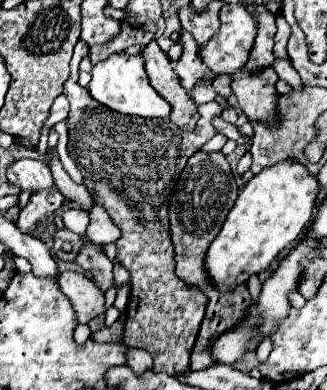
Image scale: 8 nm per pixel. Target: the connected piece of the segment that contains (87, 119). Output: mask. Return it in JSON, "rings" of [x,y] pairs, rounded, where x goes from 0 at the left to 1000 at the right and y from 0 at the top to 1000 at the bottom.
{"rings":[[[239,108],[226,123],[226,144],[214,154],[214,200],[196,215],[196,241],[214,256],[214,297],[208,297],[208,395],[232,415],[239,436],[287,467],[287,518],[306,523],[343,559],[343,569],[367,585],[373,605],[349,621],[361,636],[361,667],[367,677],[398,697],[398,774],[385,790],[391,821],[379,846],[379,882],[404,892],[440,892],[471,918],[471,954],[508,954],[508,959],[544,959],[575,949],[581,933],[581,897],[593,887],[599,856],[612,846],[612,831],[630,805],[636,764],[618,744],[569,728],[557,713],[538,708],[538,667],[532,667],[532,626],[520,600],[520,559],[514,559],[514,523],[520,503],[538,482],[538,467],[575,415],[575,405],[612,385],[654,344],[661,328],[648,318],[654,297],[679,297],[679,272],[667,262],[636,262],[606,272],[612,277],[612,308],[599,323],[599,338],[557,338],[532,313],[520,308],[446,308],[416,297],[379,297],[367,287],[343,287],[336,277],[294,262],[263,226],[239,215],[239,164],[269,138],[263,108]]]}

